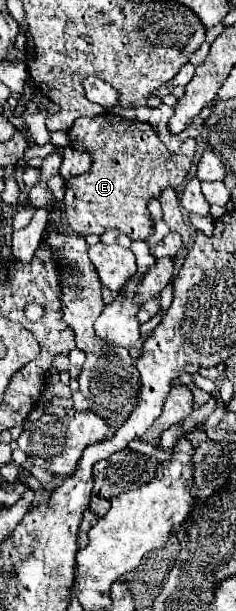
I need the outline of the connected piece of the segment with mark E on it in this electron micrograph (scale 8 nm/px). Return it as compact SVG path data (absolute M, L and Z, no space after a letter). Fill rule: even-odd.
M102 113L96 117L80 117L68 131L70 143L76 149L92 153L94 161L90 171L82 173L80 177L70 177L66 181L66 197L64 197L64 219L76 235L102 235L110 229L118 229L126 233L130 239L146 239L152 233L152 219L146 209L150 197L158 197L166 187L180 187L186 183L186 175L196 157L196 141L186 139L180 147L180 153L170 153L164 143L158 139L156 131L148 123L130 121L114 113Z

